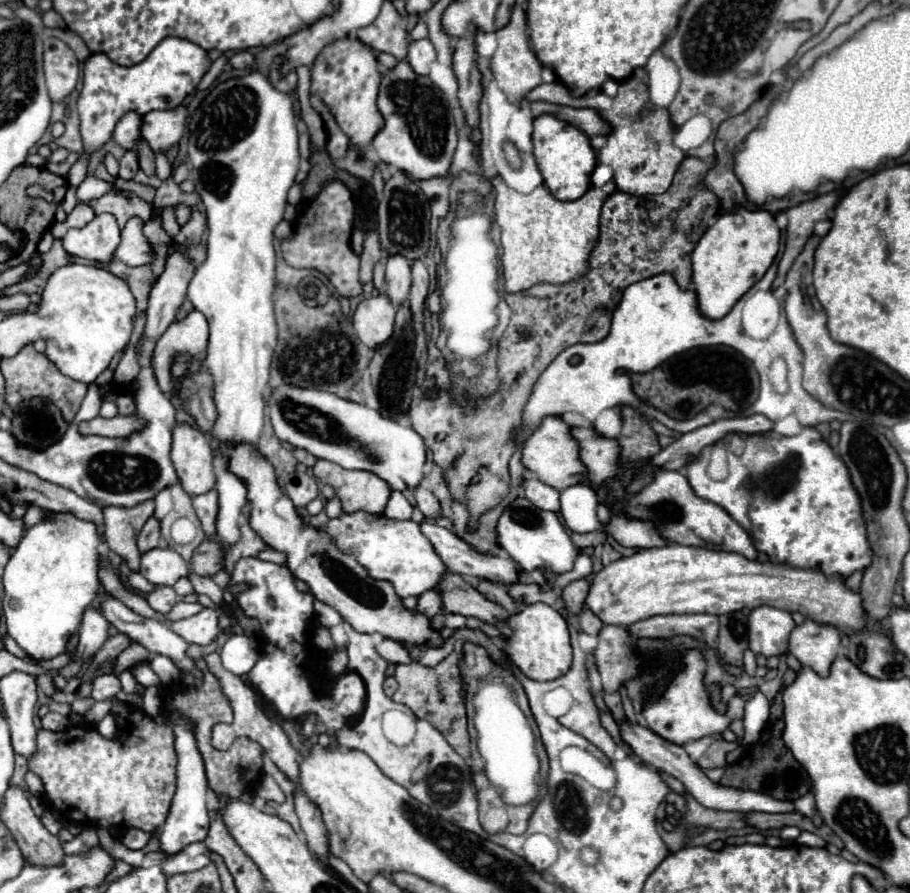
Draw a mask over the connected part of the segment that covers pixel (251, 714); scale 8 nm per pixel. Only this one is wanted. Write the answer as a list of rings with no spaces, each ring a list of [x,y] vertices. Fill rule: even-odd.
[[[208,654],[208,656],[204,656],[204,660],[206,660],[206,664],[208,664],[208,670],[218,678],[218,682],[220,682],[220,686],[222,686],[222,692],[224,692],[224,696],[228,698],[232,710],[234,710],[234,722],[231,724],[216,724],[214,734],[212,734],[212,746],[218,748],[218,750],[226,750],[236,738],[246,736],[246,738],[258,742],[258,744],[264,748],[264,752],[270,756],[270,760],[272,760],[292,782],[298,784],[300,752],[298,752],[298,748],[290,742],[288,734],[282,730],[280,722],[272,716],[272,712],[270,712],[270,710],[268,710],[268,712],[262,710],[262,698],[260,698],[248,684],[244,684],[242,678],[238,678],[238,676],[232,674],[232,672],[228,672],[228,670],[222,666],[220,656]]]

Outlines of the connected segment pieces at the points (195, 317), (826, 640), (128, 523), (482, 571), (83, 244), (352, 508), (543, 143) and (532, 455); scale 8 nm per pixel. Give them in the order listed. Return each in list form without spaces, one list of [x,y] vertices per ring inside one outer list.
[[[194,310],[182,322],[174,322],[162,338],[158,338],[154,348],[154,373],[157,383],[164,394],[170,392],[170,364],[176,354],[188,354],[192,362],[204,360],[208,344],[208,324],[206,318]]]
[[[808,618],[790,632],[788,650],[800,660],[802,666],[810,666],[818,674],[826,676],[832,660],[840,652],[840,630]]]
[[[154,498],[140,502],[138,506],[106,506],[104,508],[104,540],[110,550],[120,554],[132,570],[140,566],[140,552],[136,538],[146,520],[154,514]]]
[[[424,522],[422,524],[422,532],[430,538],[432,546],[436,548],[438,556],[444,560],[444,564],[448,566],[450,572],[462,574],[462,576],[474,576],[474,578],[486,578],[492,582],[502,582],[502,584],[514,584],[518,582],[516,572],[518,568],[514,568],[514,562],[510,558],[502,558],[502,556],[490,556],[490,554],[482,554],[478,552],[474,546],[470,546],[468,542],[464,542],[460,536],[456,536],[454,532],[434,524],[434,522]]]
[[[100,214],[84,228],[70,228],[64,236],[64,250],[72,256],[108,264],[120,242],[120,228],[112,214]]]
[[[318,460],[312,470],[318,480],[336,490],[346,514],[354,514],[358,510],[368,514],[384,514],[392,490],[376,474],[364,470],[346,470],[328,460]]]
[[[542,114],[534,120],[534,156],[538,162],[538,168],[544,176],[544,184],[550,188],[552,196],[558,200],[578,200],[586,190],[590,190],[590,174],[594,172],[596,150],[590,146],[590,138],[582,134],[576,126],[566,126],[560,118],[554,118],[554,114]]]
[[[546,416],[540,426],[530,434],[522,448],[522,464],[526,470],[536,474],[536,478],[556,490],[566,490],[572,484],[578,484],[586,470],[578,460],[578,442],[570,436],[570,428],[558,416]]]

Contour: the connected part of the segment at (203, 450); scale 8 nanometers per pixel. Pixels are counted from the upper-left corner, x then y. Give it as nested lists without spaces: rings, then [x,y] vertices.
[[[176,424],[172,434],[172,464],[186,494],[198,496],[206,494],[206,490],[214,490],[216,474],[210,440],[188,424]]]

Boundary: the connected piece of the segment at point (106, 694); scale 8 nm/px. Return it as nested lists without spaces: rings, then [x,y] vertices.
[[[106,674],[106,676],[94,678],[92,698],[94,700],[106,700],[106,698],[112,698],[118,690],[120,690],[120,680],[114,674]]]

